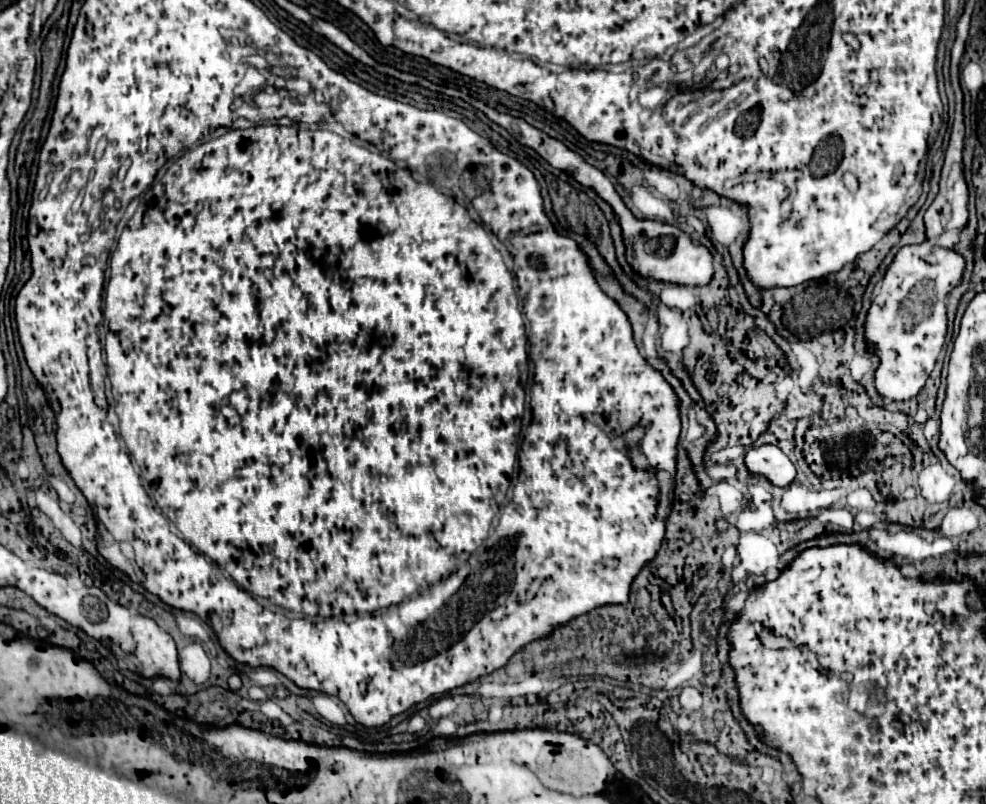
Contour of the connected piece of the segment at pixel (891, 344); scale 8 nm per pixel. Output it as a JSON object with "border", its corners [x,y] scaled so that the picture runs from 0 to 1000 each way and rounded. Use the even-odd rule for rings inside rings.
{"border":[[[915,307],[905,330],[899,337],[899,345],[895,350],[892,364],[884,372],[884,382],[878,394],[878,424],[886,432],[886,437],[892,442],[892,456],[888,461],[888,484],[897,496],[907,496],[907,499],[921,499],[931,491],[931,486],[937,481],[941,466],[947,459],[947,451],[959,427],[959,414],[961,414],[961,394],[959,394],[959,369],[961,364],[976,352],[980,325],[974,315],[968,310],[957,310],[957,307]],[[945,350],[945,362],[943,367],[935,364],[935,372],[931,374],[941,382],[919,382],[917,372],[923,367],[923,362],[933,354]]]}

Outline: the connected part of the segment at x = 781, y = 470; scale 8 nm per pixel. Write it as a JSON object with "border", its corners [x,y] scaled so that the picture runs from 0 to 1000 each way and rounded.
{"border":[[[771,553],[759,558],[757,581],[765,591],[773,591],[781,596],[789,606],[797,606],[807,596],[807,583],[803,573],[785,553]]]}

